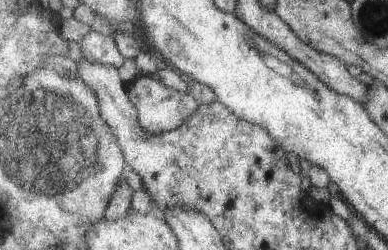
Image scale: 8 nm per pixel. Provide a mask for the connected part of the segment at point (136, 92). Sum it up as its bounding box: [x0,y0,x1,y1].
[128,76,201,134]

